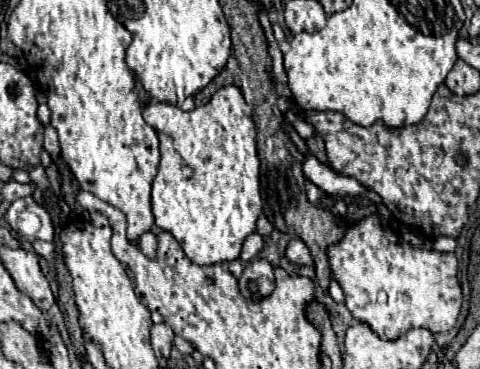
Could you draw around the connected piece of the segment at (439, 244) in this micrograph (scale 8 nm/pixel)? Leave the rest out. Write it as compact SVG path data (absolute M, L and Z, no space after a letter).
M439 237L433 242L433 249L438 252L454 251L456 246L457 242L452 237Z

